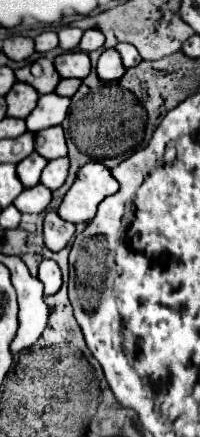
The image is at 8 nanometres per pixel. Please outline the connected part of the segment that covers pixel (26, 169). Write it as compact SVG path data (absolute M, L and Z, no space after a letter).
M32 152L28 158L24 158L16 166L16 174L18 174L20 182L24 184L24 188L32 188L32 186L36 186L40 182L40 174L42 174L46 164L48 164L48 160L40 158L40 154Z

